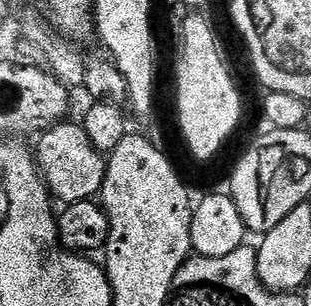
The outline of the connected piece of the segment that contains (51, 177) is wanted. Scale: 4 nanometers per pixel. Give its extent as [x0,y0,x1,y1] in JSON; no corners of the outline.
[33,123,107,206]

